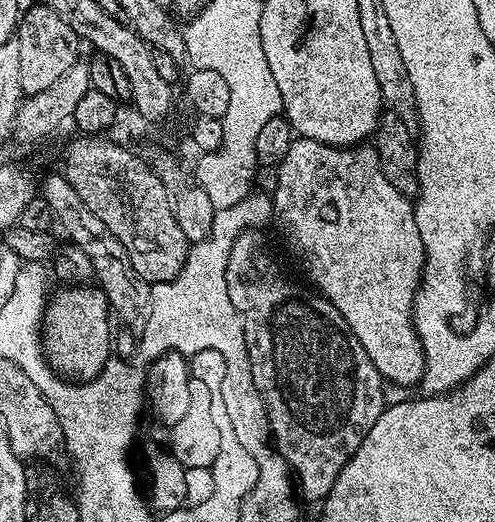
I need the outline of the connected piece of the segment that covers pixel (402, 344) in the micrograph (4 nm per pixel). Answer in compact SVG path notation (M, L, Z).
M296 137L290 145L290 153L286 153L279 167L275 168L274 175L276 175L276 192L272 191L270 196L275 222L277 224L280 222L280 227L288 234L293 249L298 254L304 255L305 261L308 262L308 275L316 282L315 290L331 301L334 309L338 309L338 313L342 313L346 325L350 325L354 337L358 337L362 349L366 349L366 357L374 361L374 369L378 369L381 379L389 384L397 383L400 387L412 387L415 383L417 386L424 378L424 350L420 339L416 336L416 326L412 324L412 303L416 299L416 291L420 287L420 276L423 275L426 264L422 233L418 233L413 200L398 193L398 189L394 189L394 185L386 181L386 173L382 173L380 158L375 146L372 145L326 147L318 141Z

